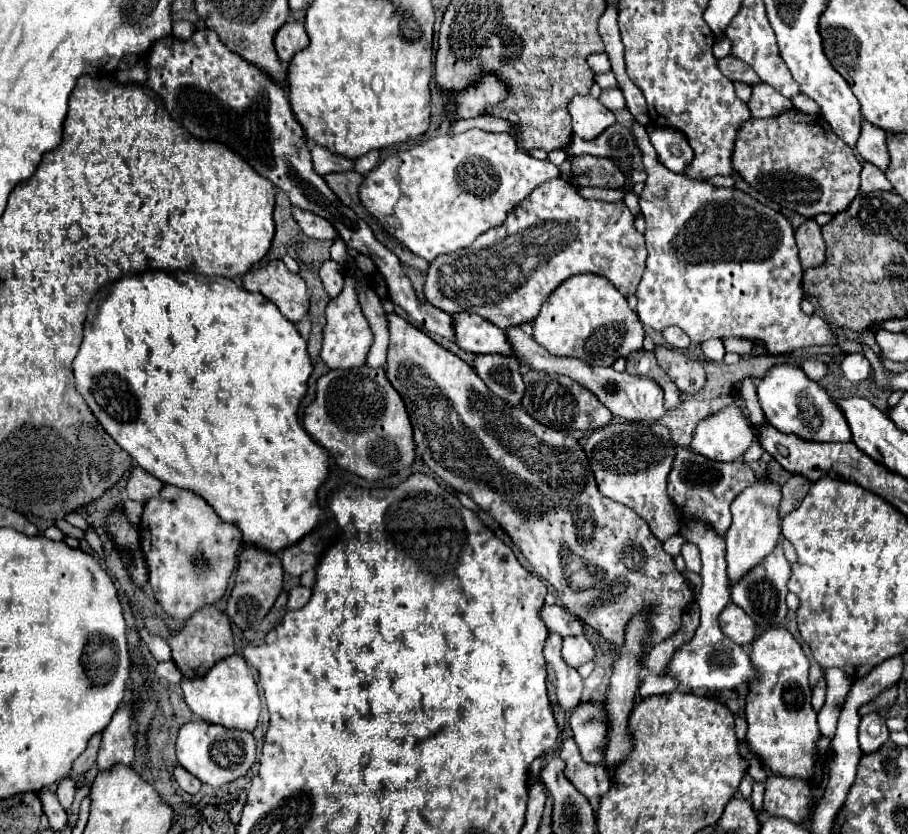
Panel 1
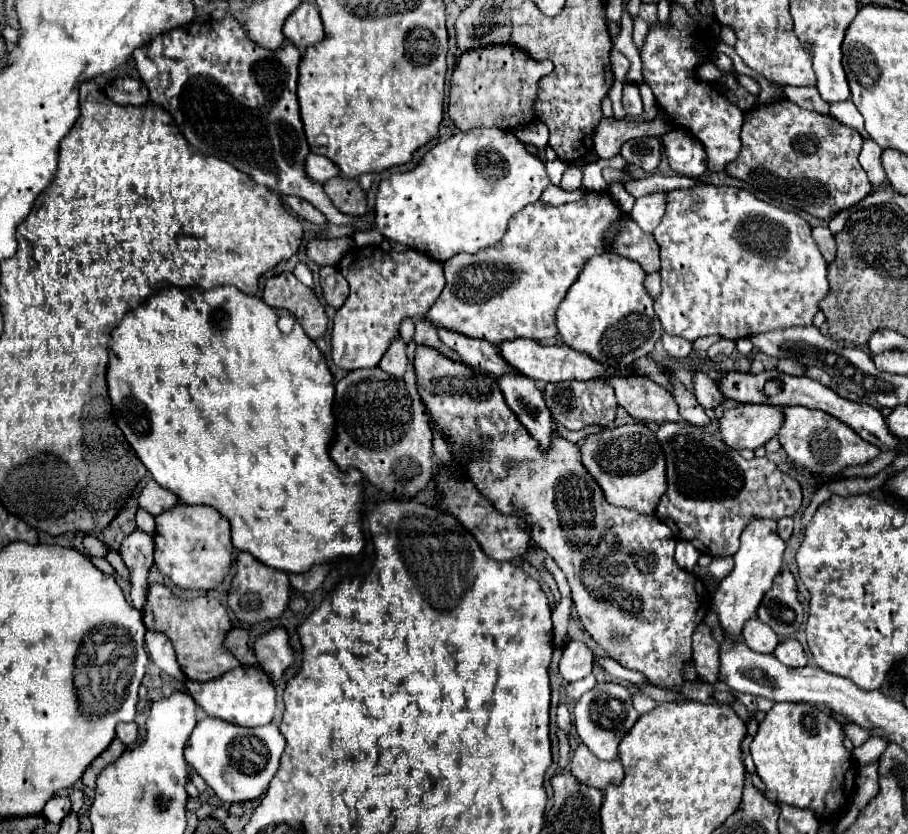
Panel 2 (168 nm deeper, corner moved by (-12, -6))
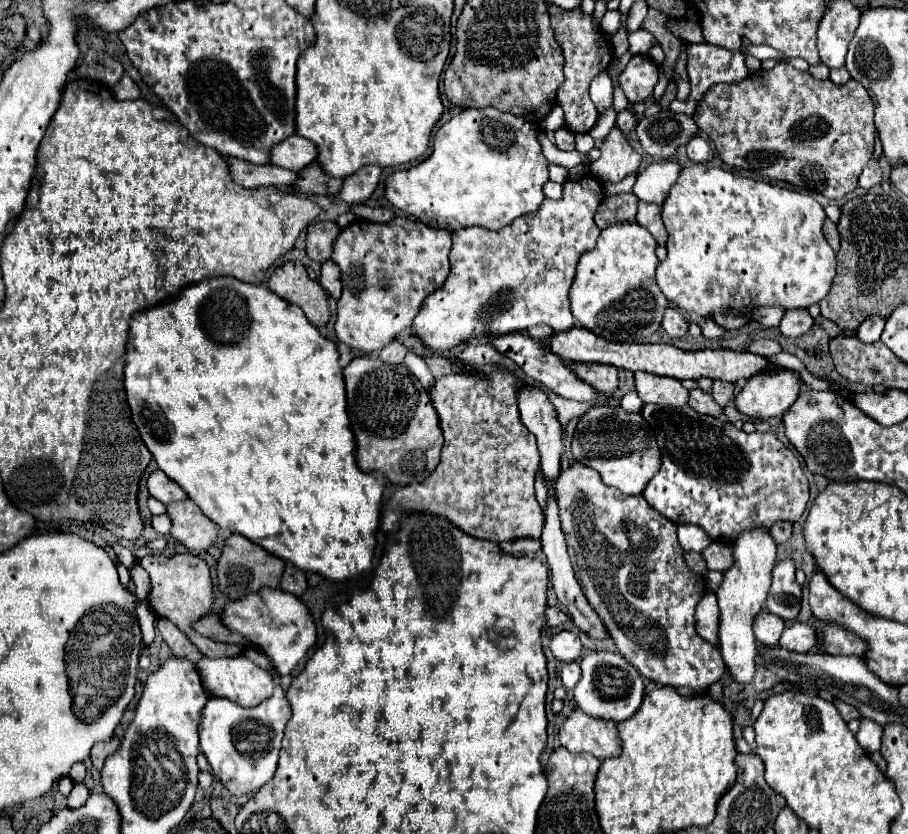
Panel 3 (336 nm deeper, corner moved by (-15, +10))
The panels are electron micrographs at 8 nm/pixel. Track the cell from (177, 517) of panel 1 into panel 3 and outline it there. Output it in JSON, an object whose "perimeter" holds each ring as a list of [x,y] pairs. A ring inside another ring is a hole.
{"perimeter":[[[193,500],[175,502],[167,506],[167,512],[173,520],[171,538],[185,544],[189,550],[207,550],[215,542],[217,526],[207,516],[203,516],[201,508]]]}

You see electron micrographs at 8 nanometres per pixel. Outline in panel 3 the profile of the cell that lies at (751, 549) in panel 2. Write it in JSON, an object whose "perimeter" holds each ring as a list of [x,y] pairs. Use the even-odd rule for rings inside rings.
{"perimeter":[[[743,532],[743,536],[735,540],[735,564],[723,574],[723,582],[717,590],[721,608],[717,646],[729,676],[739,684],[749,684],[755,676],[759,646],[753,634],[753,620],[765,606],[771,586],[771,570],[775,566],[775,542],[769,536],[769,532]]]}

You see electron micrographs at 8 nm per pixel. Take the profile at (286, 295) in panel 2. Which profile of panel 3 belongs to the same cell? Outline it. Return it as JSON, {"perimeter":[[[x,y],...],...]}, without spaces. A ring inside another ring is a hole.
{"perimeter":[[[285,262],[279,266],[269,278],[269,290],[291,304],[297,304],[315,328],[321,328],[331,320],[327,292],[307,276],[301,262]]]}

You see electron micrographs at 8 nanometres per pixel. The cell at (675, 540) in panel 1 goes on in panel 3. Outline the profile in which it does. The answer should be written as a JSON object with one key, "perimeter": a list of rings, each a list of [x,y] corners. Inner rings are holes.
{"perimeter":[[[679,524],[677,536],[679,536],[679,544],[685,552],[689,552],[689,550],[703,552],[711,544],[711,538],[707,536],[707,532],[695,524]]]}

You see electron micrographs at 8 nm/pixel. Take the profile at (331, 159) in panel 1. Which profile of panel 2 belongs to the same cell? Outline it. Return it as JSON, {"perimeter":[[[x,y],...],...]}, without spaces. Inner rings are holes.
{"perimeter":[[[310,154],[306,168],[308,168],[308,176],[312,176],[312,180],[316,182],[328,182],[330,178],[340,176],[336,164],[332,160],[326,160],[326,156],[320,154]]]}

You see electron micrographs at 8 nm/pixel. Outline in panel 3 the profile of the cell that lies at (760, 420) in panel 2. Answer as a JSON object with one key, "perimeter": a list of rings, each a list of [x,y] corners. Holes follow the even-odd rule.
{"perimeter":[[[771,368],[751,376],[739,392],[735,404],[747,416],[783,416],[783,412],[787,412],[787,408],[797,400],[799,388],[801,376],[795,370]]]}

